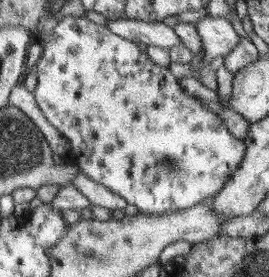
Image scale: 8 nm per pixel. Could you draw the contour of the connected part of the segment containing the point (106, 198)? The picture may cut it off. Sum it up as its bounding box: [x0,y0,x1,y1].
[72,171,128,211]

